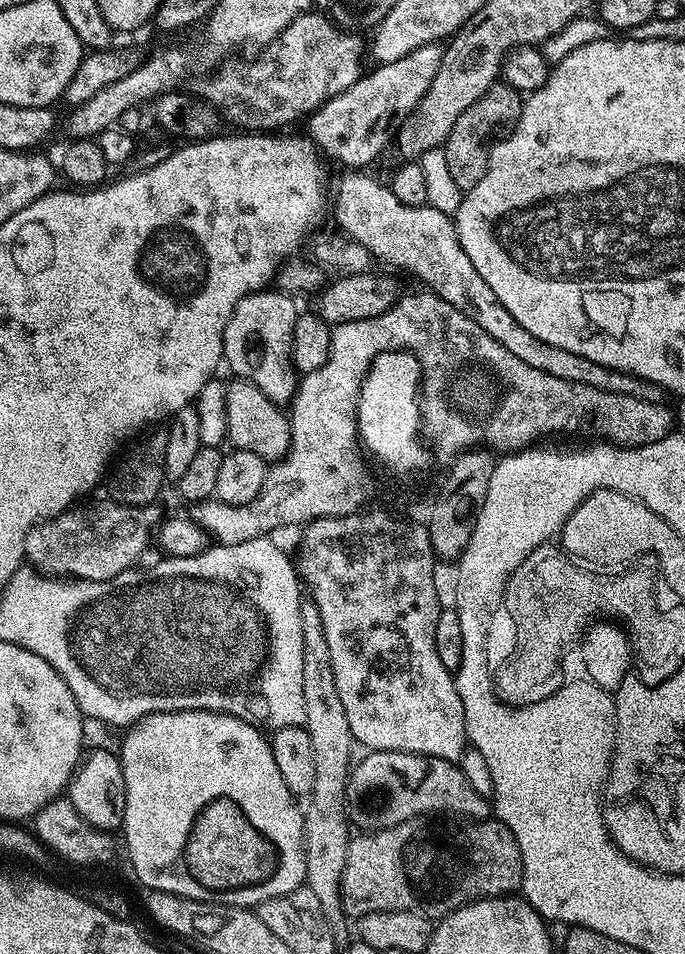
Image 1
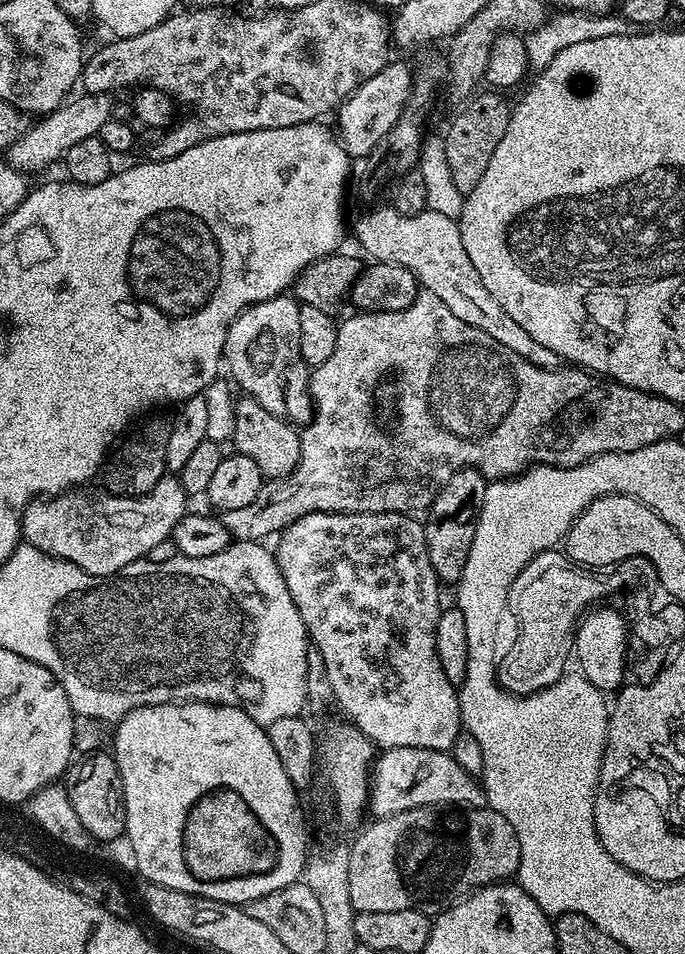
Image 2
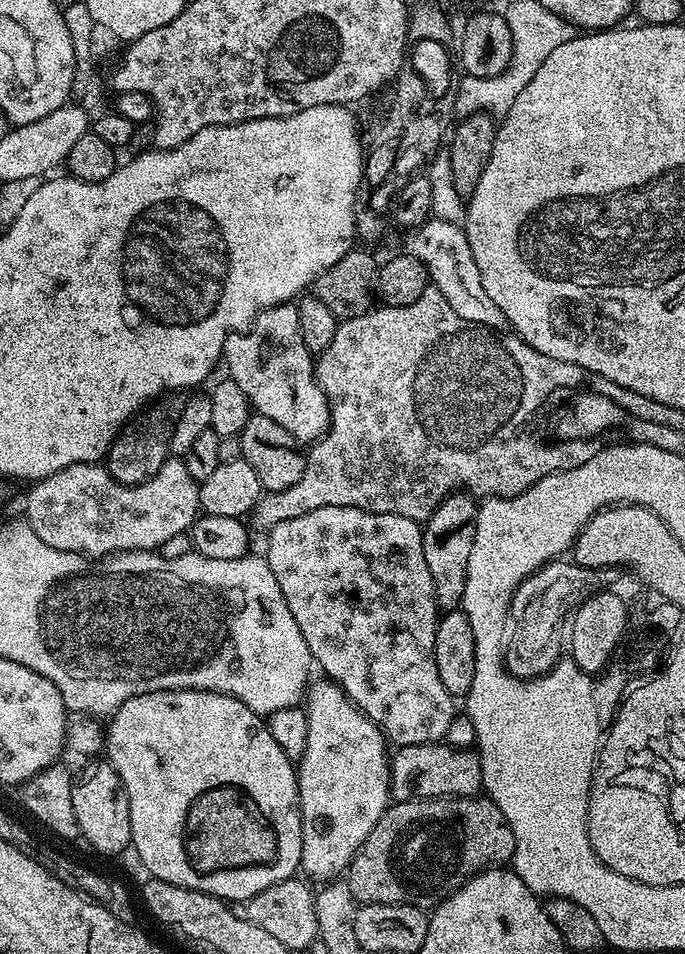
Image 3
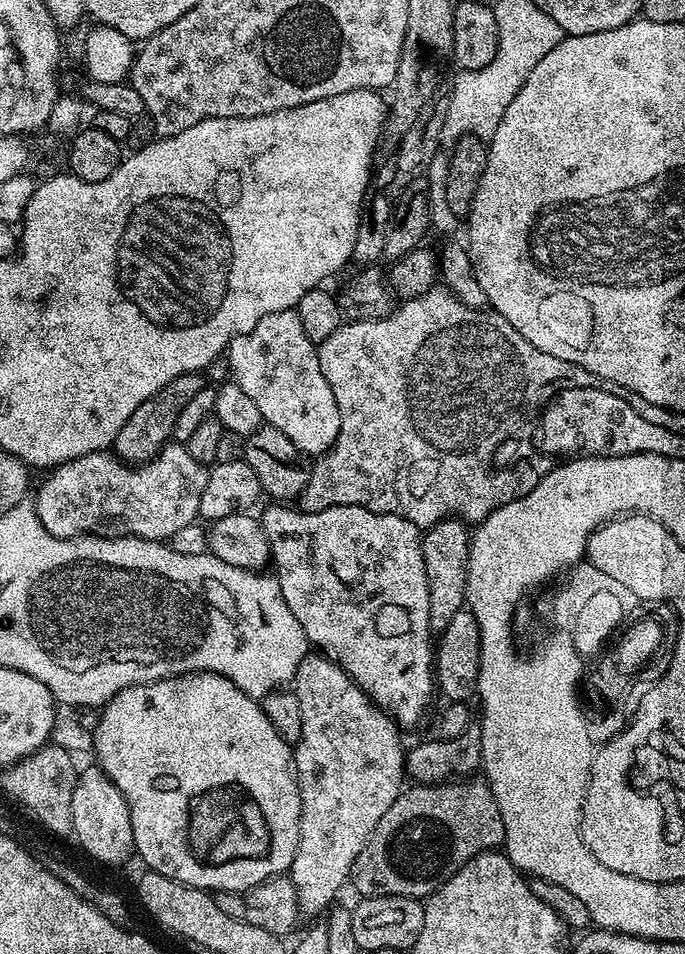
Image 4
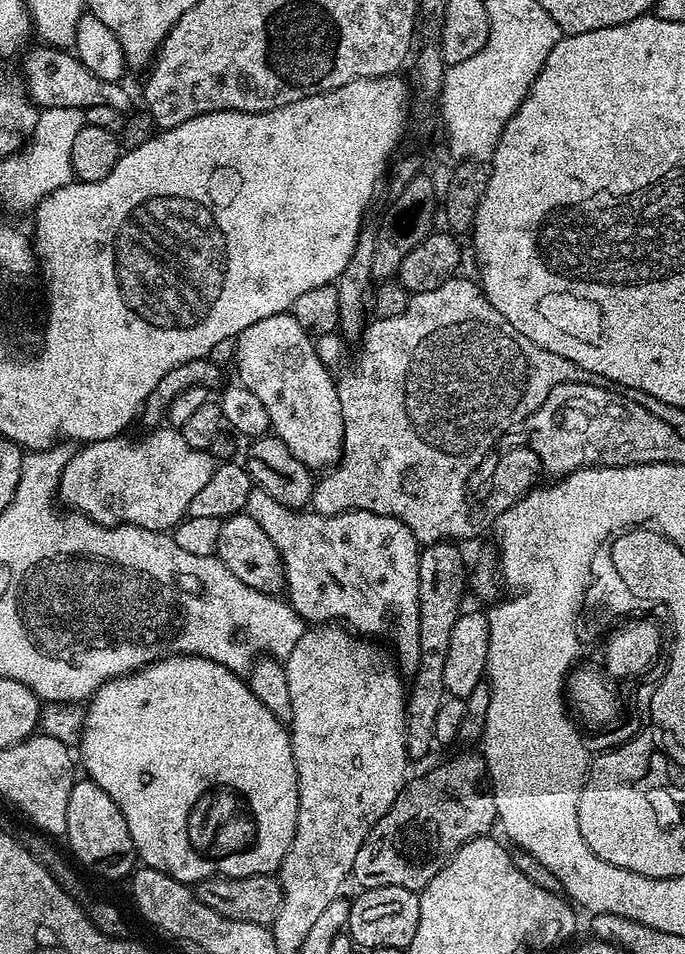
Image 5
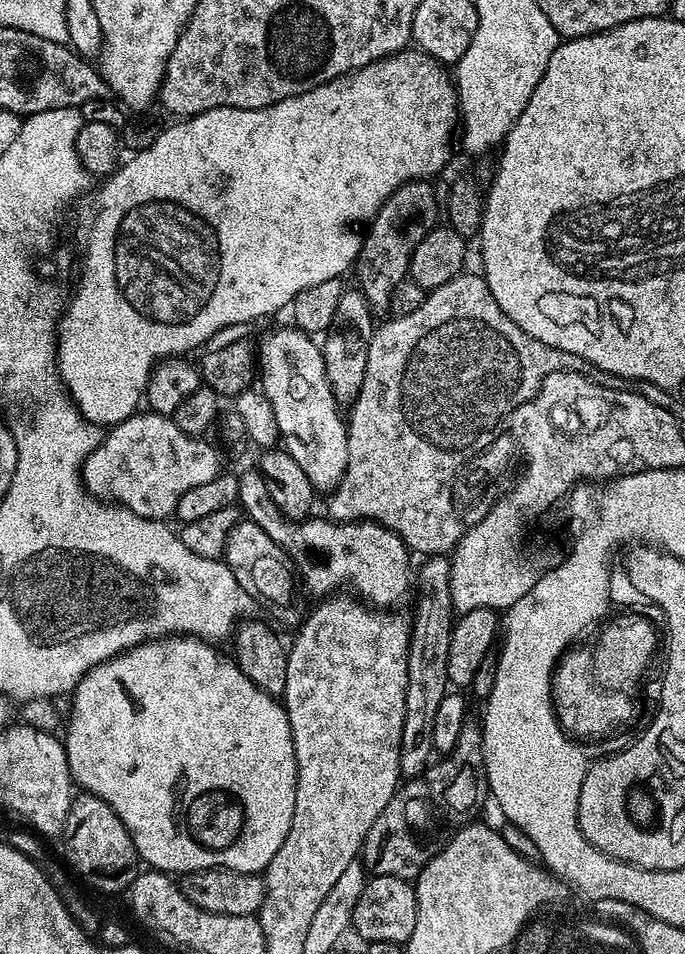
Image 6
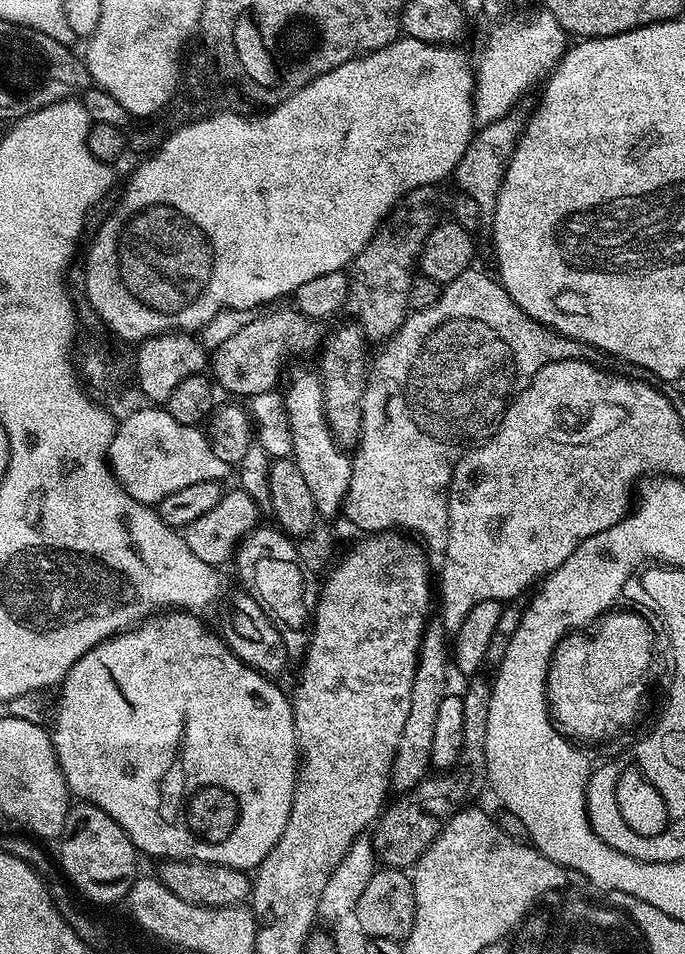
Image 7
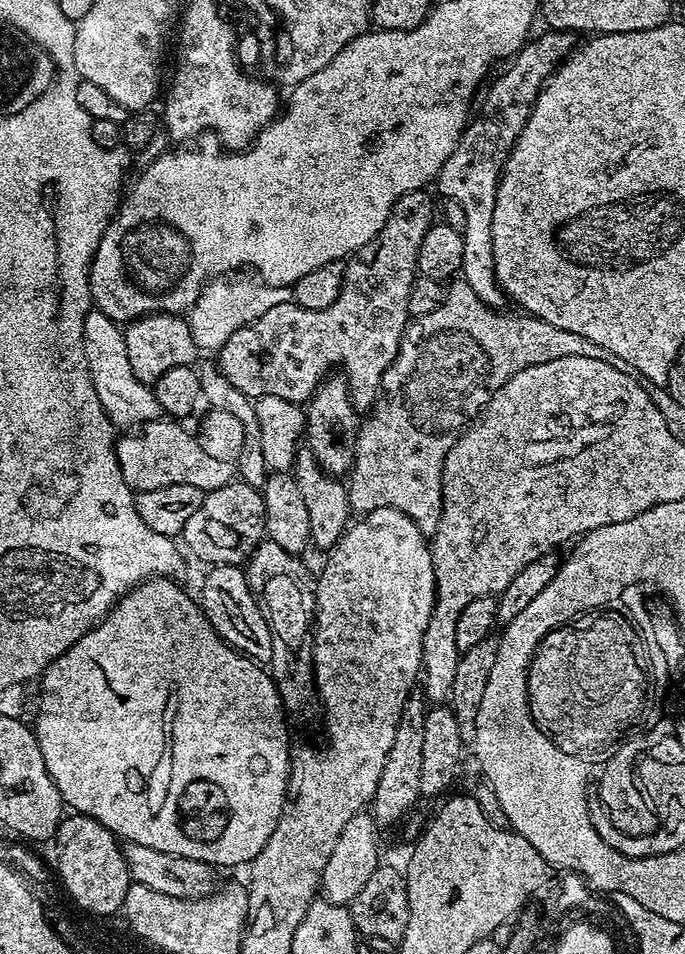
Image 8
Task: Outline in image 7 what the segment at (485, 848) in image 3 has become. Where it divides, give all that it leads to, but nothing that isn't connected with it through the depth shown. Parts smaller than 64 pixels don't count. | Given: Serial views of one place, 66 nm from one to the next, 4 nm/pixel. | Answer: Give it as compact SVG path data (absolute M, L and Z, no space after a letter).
M469 679L468 689L463 689L462 692L464 698L462 734L464 737L460 757L456 759L455 766L439 774L429 775L410 792L399 793L395 797L396 801L393 799L375 821L374 847L381 865L401 870L411 869L416 859L432 845L436 835L443 830L445 822L465 807L467 800L464 799L467 798L468 791L479 782L480 776L482 780L485 775L484 739L486 738L486 718L492 686L487 679L485 681L478 679Z

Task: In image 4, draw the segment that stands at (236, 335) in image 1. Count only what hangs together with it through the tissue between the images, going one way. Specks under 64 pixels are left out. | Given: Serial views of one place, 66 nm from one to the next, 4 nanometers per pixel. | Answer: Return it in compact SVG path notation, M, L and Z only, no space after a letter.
M295 308L278 310L274 314L266 314L254 330L232 339L226 349L226 361L232 371L231 383L242 386L242 391L258 406L260 419L265 424L274 426L298 446L298 450L308 458L319 458L325 452L331 452L334 442L340 433L340 415L338 402L334 402L334 390L330 390L330 382L320 369L317 345L306 338L306 330L302 330L302 322Z

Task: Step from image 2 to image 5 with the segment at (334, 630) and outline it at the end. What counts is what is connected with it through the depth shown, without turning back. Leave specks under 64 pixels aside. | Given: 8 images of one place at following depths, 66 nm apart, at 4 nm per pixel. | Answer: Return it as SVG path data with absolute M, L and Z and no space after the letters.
M255 486L250 490L250 498L246 498L244 512L250 518L254 518L254 522L258 522L262 530L266 530L270 542L274 542L274 546L280 551L280 557L284 563L286 599L304 621L312 626L339 622L364 638L385 636L386 639L392 640L392 648L396 651L395 663L405 673L411 674L416 671L418 666L418 562L422 545L414 538L410 526L398 522L398 518L374 514L361 508L354 512L329 516L315 514L300 516L304 514L298 514L297 509L282 506L282 502L274 502L274 498L266 494L266 490Z

